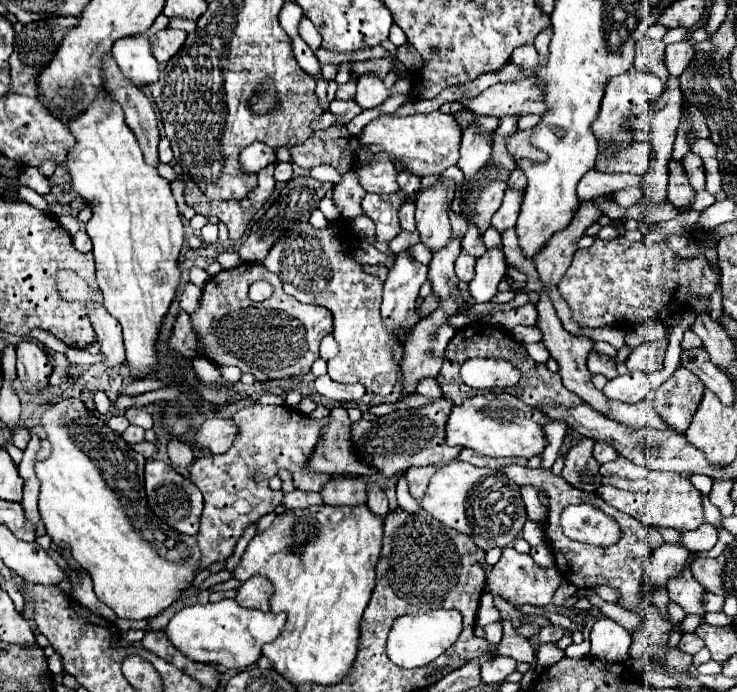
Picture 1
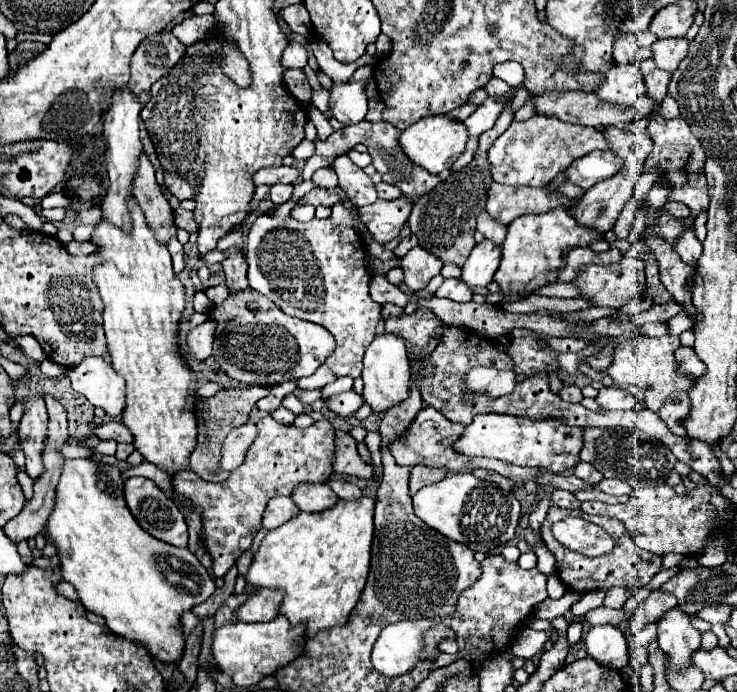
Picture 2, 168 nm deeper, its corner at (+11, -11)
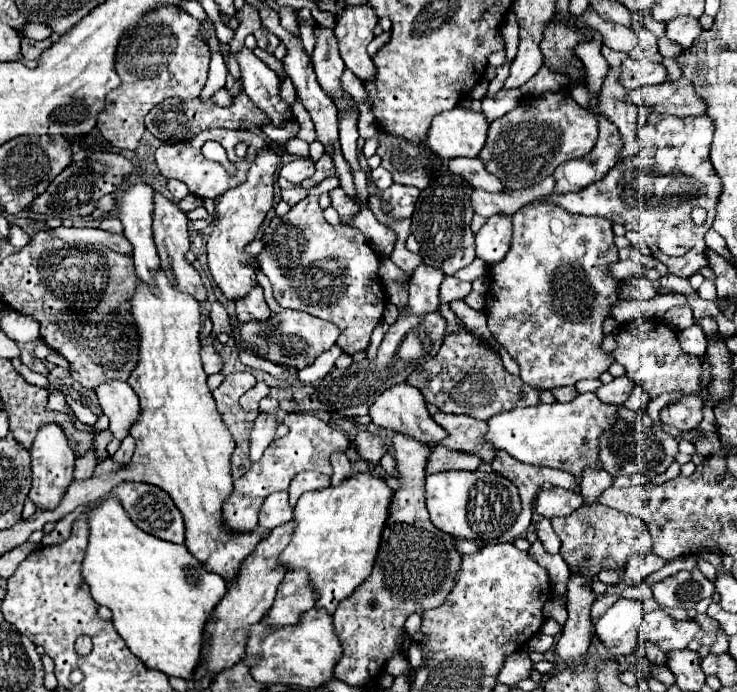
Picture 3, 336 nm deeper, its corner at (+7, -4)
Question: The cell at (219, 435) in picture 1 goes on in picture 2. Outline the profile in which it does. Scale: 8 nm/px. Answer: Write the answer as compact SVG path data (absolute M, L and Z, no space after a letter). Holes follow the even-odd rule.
M251 421L247 425L233 429L223 443L221 469L227 469L227 471L237 469L243 463L243 459L251 447L251 443L255 441L255 437L257 437L257 425Z

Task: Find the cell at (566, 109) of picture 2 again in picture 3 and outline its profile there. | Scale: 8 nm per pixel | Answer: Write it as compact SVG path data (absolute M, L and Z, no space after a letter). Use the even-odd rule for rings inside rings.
M663 82L655 86L643 86L627 92L625 102L635 104L637 108L647 106L651 112L665 112L675 116L697 116L705 112L703 100L695 94L691 82Z

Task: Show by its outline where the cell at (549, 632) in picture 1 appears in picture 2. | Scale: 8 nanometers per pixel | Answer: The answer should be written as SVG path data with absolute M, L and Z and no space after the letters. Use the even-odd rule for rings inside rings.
M525 627L519 633L519 637L515 639L515 643L511 645L511 651L513 651L513 655L517 655L521 659L531 659L543 651L543 645L547 639L549 637L545 631L533 631L533 629Z

